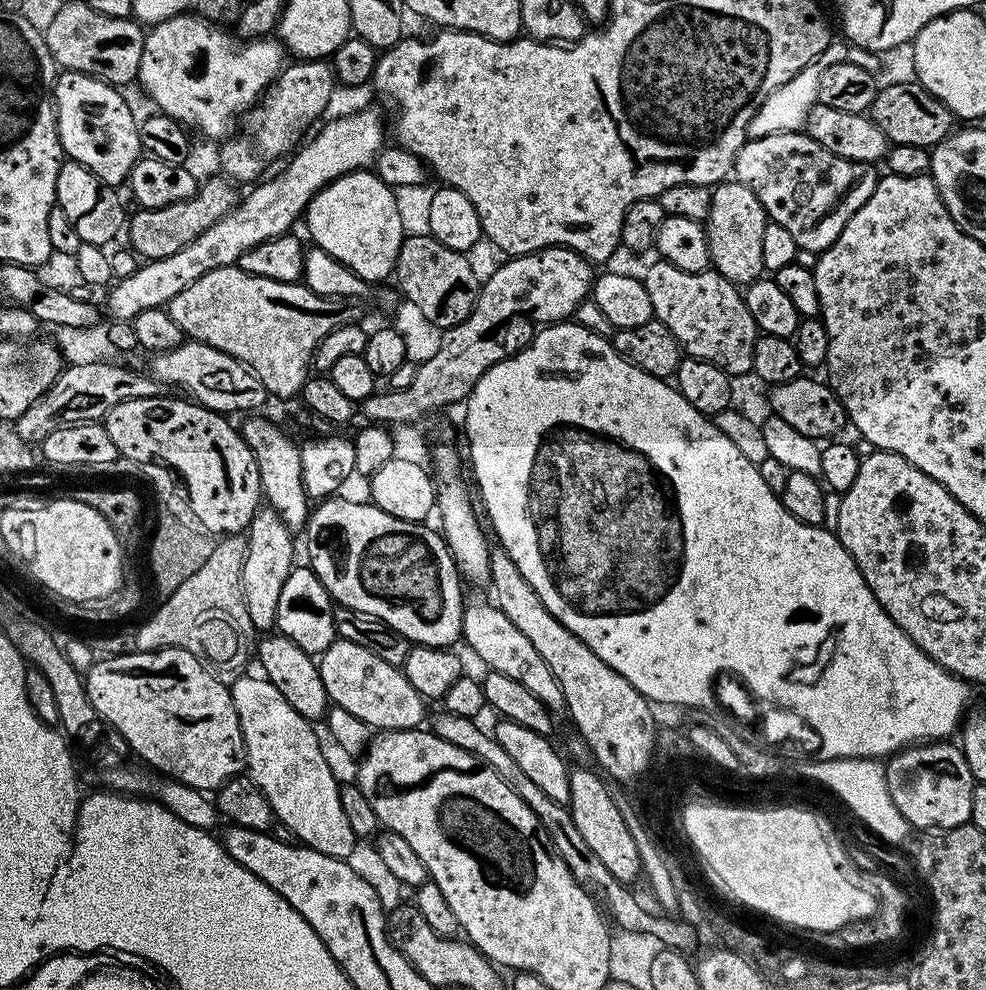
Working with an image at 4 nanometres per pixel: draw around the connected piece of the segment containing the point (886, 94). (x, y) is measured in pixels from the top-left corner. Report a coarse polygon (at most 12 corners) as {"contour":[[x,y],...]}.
{"contour":[[911,79],[877,91],[873,122],[892,144],[936,147],[954,117]]}

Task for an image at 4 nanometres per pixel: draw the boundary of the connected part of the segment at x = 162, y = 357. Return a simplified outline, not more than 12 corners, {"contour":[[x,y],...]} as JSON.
{"contour":[[188,340],[151,357],[161,385],[211,412],[270,400],[242,362]]}

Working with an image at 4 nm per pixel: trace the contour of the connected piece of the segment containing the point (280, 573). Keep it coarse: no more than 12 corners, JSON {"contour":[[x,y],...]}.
{"contour":[[261,506],[242,562],[246,614],[257,633],[276,628],[278,597],[294,567],[292,536]]}

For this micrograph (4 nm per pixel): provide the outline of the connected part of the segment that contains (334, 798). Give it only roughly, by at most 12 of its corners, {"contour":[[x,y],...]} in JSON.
{"contour":[[231,681],[247,775],[301,845],[358,844],[313,725]]}

